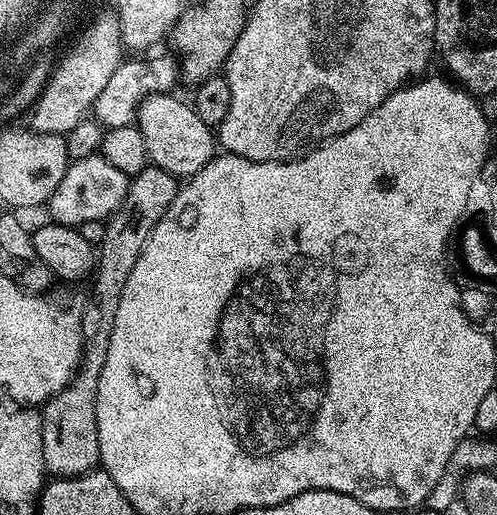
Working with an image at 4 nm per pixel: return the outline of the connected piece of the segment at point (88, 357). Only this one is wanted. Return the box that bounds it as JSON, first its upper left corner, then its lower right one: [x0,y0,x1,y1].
[40,166,178,477]

